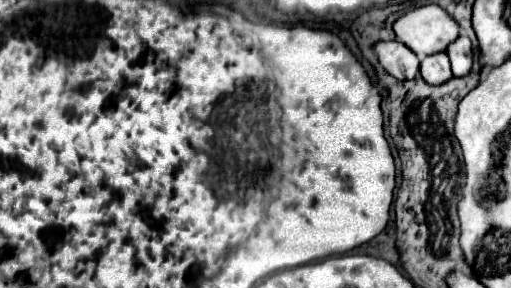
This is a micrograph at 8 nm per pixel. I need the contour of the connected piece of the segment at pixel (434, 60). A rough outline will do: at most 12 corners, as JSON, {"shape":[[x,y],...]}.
{"shape":[[446,53],[420,61],[420,75],[428,85],[450,81],[450,61]]}

